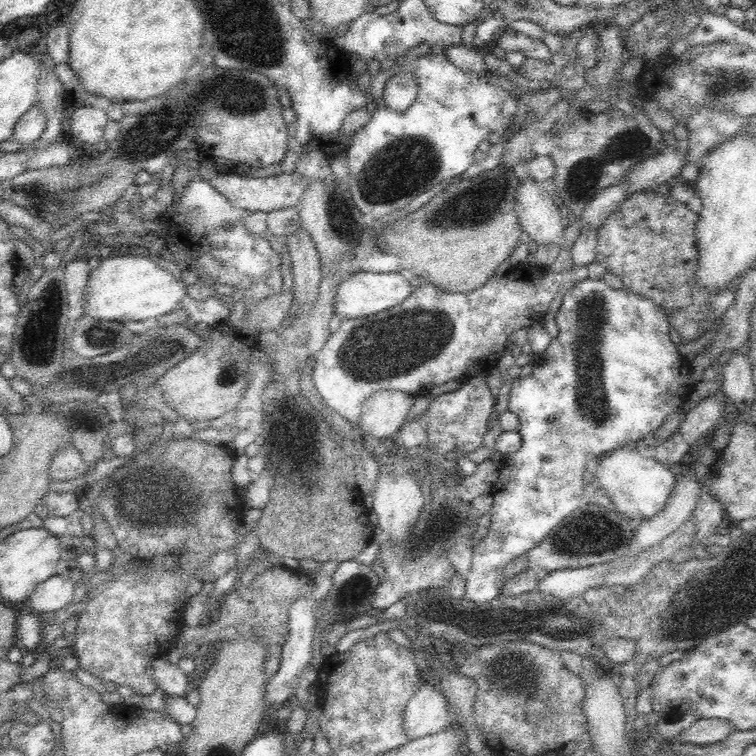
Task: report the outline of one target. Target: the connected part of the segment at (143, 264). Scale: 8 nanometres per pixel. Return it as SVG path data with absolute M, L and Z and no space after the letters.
M114 254L100 258L98 267L90 273L84 288L84 304L81 313L102 320L113 320L121 323L130 320L147 322L168 314L176 304L186 296L186 286L181 278L154 264L150 258L138 258L128 254Z

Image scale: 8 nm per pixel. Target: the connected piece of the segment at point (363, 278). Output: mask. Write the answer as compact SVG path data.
M356 272L350 274L336 288L334 308L336 316L344 319L372 316L400 304L414 290L400 273Z

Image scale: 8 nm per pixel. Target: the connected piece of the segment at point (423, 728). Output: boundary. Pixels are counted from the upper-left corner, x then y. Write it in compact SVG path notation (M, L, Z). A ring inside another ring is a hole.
M435 683L423 684L407 702L404 729L408 740L442 732L453 725L447 702Z

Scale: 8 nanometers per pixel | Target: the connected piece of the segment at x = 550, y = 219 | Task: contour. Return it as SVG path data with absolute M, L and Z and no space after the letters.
M530 176L520 180L514 211L521 229L528 233L530 241L537 245L562 248L565 227L562 225L559 207L554 205L547 185L538 185Z

